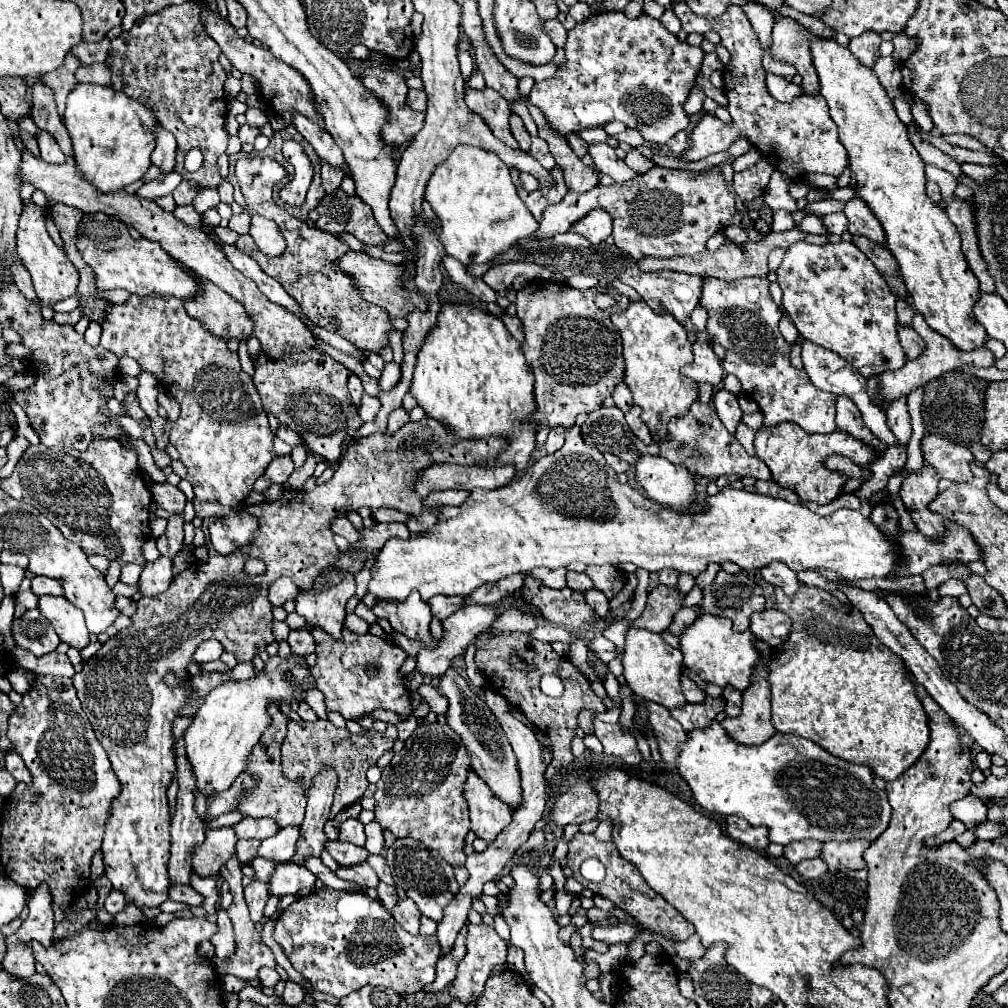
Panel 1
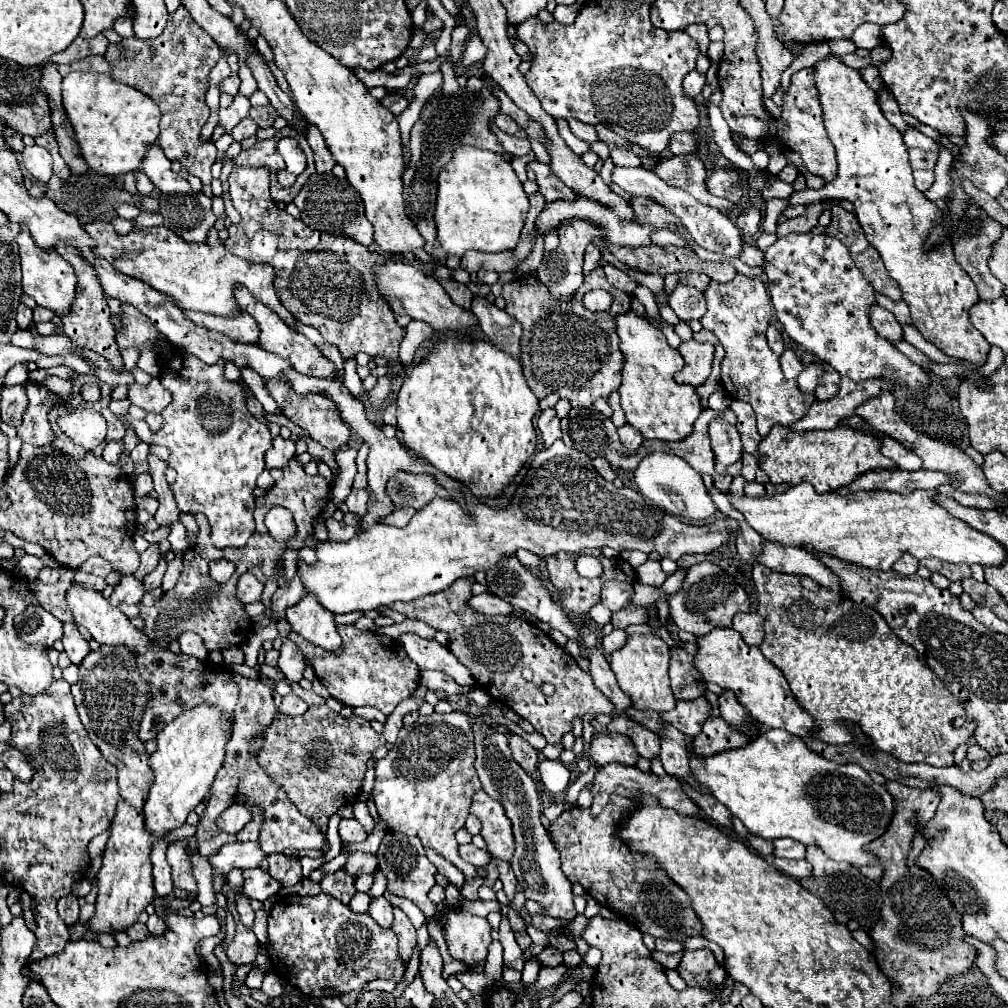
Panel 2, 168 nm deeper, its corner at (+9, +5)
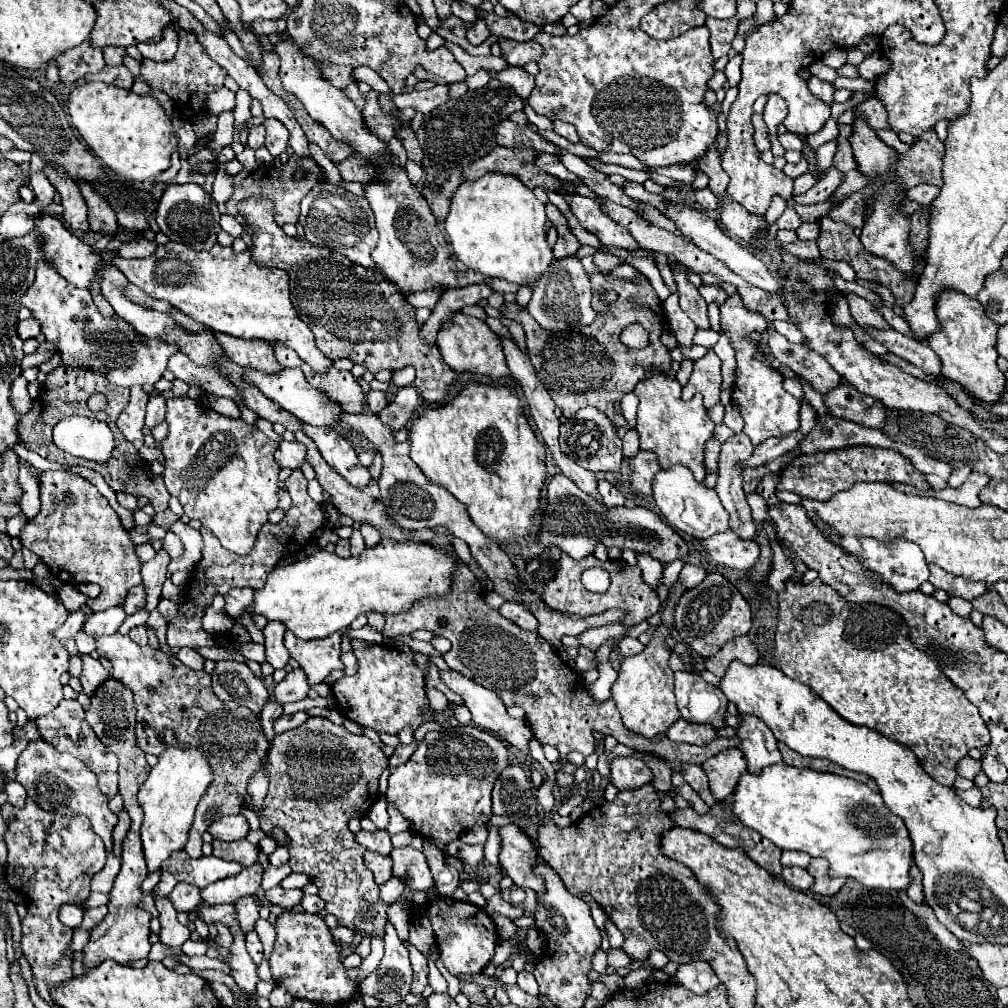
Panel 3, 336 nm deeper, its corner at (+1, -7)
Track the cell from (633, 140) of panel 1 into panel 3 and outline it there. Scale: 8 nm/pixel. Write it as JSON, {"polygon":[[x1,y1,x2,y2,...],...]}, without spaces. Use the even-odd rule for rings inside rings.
{"polygon":[[552,121,552,129,558,133,558,135,562,135,562,137,566,137,568,141,572,141,572,143,578,143,580,139,578,139,578,135,576,135,576,131,574,131,574,127,570,125,570,123,566,123,566,121]]}

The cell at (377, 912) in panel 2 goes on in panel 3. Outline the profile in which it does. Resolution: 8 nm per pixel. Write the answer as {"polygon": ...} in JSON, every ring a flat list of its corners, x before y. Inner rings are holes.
{"polygon":[[392,923,386,925,384,937,384,957,374,973,370,973,360,985,362,995,372,995,382,1001,384,1007,394,1007,404,1001,410,993,412,983,412,967,408,959,408,949,396,937,396,929]]}

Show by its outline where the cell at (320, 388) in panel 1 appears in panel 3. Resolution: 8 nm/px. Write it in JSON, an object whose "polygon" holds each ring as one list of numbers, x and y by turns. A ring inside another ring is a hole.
{"polygon":[[302,425,302,429,316,443,316,447,318,447,320,455,324,457,324,461,336,473,340,473,352,487,364,489,368,485,368,481,372,479,368,469,360,465,352,445,344,437,340,437,336,433,336,429,312,427,312,425]]}

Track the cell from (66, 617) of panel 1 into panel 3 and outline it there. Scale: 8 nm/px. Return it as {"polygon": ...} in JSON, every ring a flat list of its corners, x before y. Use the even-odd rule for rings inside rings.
{"polygon":[[80,655,80,657,82,657,82,663,84,663,84,669,82,669,82,675,80,675,80,683,84,687,84,693,88,697,92,697,96,693,96,689,110,679,110,671,104,669,100,665,100,661,92,659,90,655]]}

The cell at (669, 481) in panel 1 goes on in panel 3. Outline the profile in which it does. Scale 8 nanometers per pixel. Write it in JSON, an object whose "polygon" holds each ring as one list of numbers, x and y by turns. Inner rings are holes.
{"polygon":[[674,465,668,471,660,471,656,475,652,489,654,489,654,501,662,511,662,515,666,517,666,521,676,529,680,529,682,533,692,535,696,539,704,539,728,529,728,513,722,507,716,491,698,483,688,467]]}

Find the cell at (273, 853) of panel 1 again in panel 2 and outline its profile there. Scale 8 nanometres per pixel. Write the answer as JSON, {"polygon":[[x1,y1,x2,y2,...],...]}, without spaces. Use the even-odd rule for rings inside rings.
{"polygon":[[228,843,224,845,224,849,220,849,220,853,216,853,216,857,210,857,210,863,216,871,220,873,228,873,234,867,240,869,250,869,250,867,258,867,262,861,266,861,268,855,260,849,260,843]]}

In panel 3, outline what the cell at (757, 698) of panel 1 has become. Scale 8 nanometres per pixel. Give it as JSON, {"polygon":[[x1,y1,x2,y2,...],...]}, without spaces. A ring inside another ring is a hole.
{"polygon":[[728,749,728,753,718,753,702,765,710,779,710,791,716,801,724,801,734,793,740,777,746,773,746,759,740,749]]}

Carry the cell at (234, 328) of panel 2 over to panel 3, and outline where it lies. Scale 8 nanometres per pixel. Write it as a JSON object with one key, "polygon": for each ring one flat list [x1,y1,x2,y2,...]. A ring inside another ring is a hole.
{"polygon":[[216,333,216,341,222,347,224,355,238,363,240,367,258,369,262,373,274,375,280,373,284,367,276,361,272,345,264,341,244,341,236,337,228,337,224,333]]}

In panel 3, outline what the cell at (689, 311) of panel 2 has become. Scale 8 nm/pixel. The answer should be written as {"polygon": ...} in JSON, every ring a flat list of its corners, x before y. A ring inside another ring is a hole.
{"polygon":[[674,273,676,279,676,287,678,287,678,297,680,297,680,307,684,309,684,313,694,321,696,327,700,329,710,329,710,321,708,321,708,311,706,311,706,301,700,297,698,287,694,287,688,281,688,275,682,273]]}

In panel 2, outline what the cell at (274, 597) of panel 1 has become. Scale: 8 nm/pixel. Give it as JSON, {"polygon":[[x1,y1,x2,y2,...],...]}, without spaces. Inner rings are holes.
{"polygon":[[244,573,240,579,238,579,238,599,242,603,254,603,254,601,260,601,260,595,264,591,264,583,260,583,254,575,250,573]]}

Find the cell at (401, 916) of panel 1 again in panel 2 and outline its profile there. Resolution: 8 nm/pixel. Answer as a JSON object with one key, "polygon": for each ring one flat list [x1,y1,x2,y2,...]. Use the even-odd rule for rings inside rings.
{"polygon":[[394,909,394,921,392,921,390,929,398,935,400,957,404,957,404,961,408,961,412,955,412,949,416,945,416,929,402,909]]}

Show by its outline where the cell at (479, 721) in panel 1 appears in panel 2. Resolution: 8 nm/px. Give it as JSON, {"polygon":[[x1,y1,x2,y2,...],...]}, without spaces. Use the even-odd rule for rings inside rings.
{"polygon":[[474,715,472,717,472,729,474,729,474,747,476,747,476,761,474,761,474,767,476,767,476,773,480,777,480,783,482,783,482,789,496,801,502,803,508,819,512,821,512,831,514,831,514,843,516,843,516,851,514,851,514,857,510,861,514,873,516,873,516,879,524,891,524,895,528,899,534,899,538,901,544,909,546,909,546,915,552,915,552,917,564,917,568,921,574,919,576,911,574,911,574,903,572,903,572,883,566,879,566,875,562,873,560,869,560,853,556,851,556,847,552,845,542,821,540,821,540,799,538,799,538,791,536,791,536,785,532,781,532,777,528,773,524,773,524,769,520,769,520,765,512,759,512,753,508,749,508,739,506,735,502,733,500,727,490,727,488,725,488,719,486,715]]}

